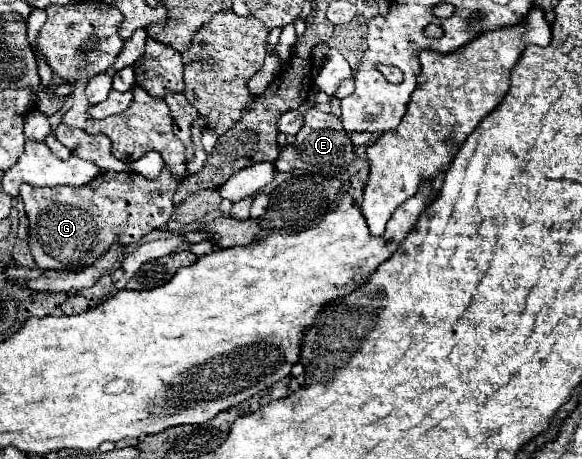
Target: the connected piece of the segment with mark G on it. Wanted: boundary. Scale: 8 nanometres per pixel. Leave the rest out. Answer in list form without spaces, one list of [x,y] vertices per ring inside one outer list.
[[[164,167],[156,179],[144,179],[138,173],[104,171],[82,187],[34,187],[24,183],[20,197],[28,217],[28,245],[38,267],[42,269],[82,269],[102,257],[114,241],[124,245],[166,225],[174,213],[172,195],[178,179]]]

